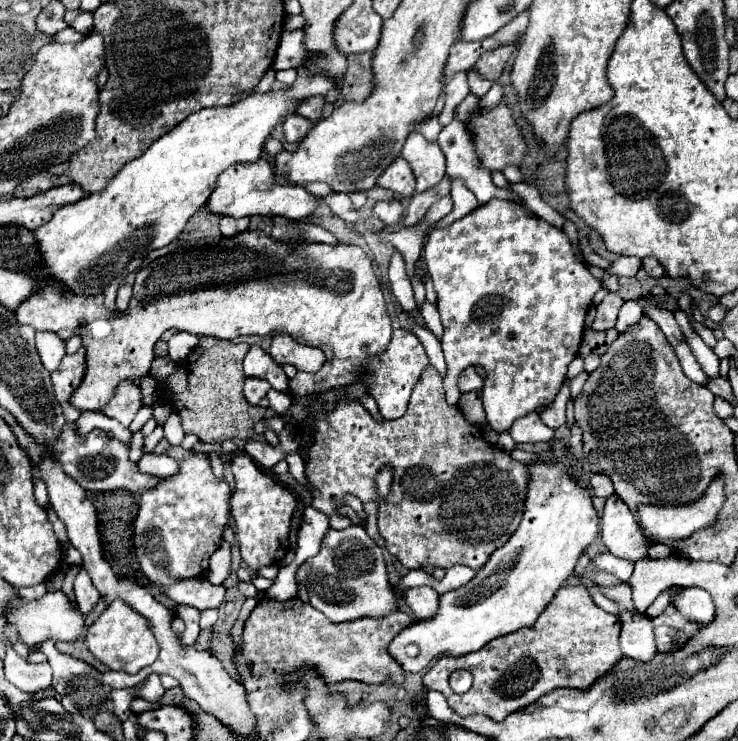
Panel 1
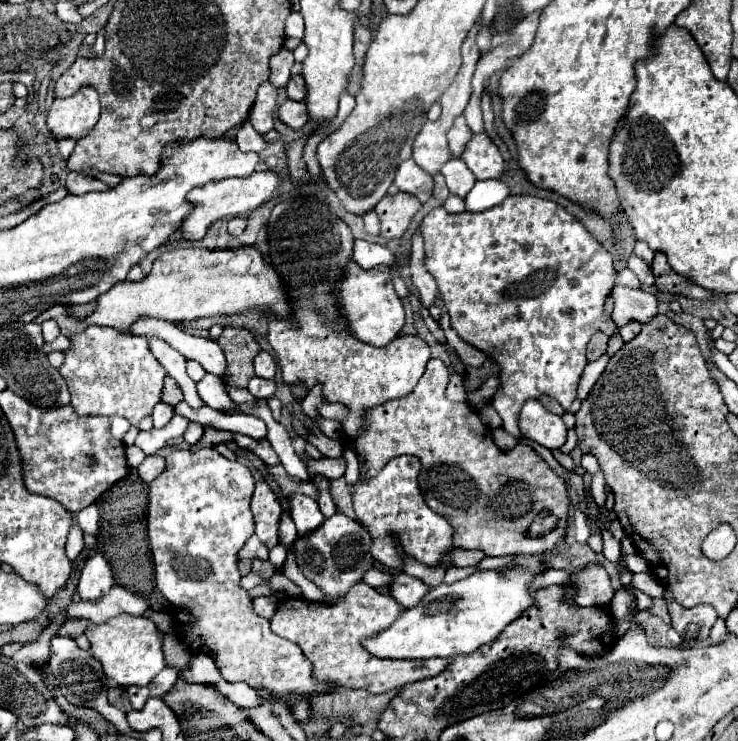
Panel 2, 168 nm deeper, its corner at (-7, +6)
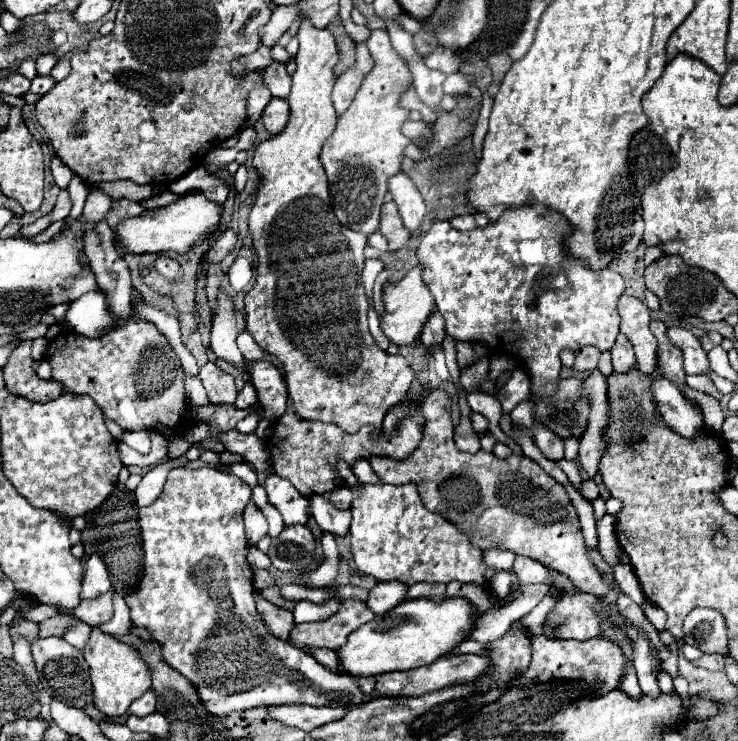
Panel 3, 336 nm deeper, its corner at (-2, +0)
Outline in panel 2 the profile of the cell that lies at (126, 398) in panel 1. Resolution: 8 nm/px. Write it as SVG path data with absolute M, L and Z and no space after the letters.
M89 326L87 330L71 336L71 348L65 352L65 362L59 372L71 390L71 406L79 416L123 416L133 426L137 426L145 416L149 416L153 406L161 400L163 378L167 376L163 366L151 354L147 338L123 334L103 326Z

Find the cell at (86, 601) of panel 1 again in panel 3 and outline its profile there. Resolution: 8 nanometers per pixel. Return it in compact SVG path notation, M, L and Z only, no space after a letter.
M90 554L88 562L86 562L86 570L84 570L84 584L82 584L80 598L82 600L98 598L98 596L106 594L108 590L112 590L108 568L98 554Z

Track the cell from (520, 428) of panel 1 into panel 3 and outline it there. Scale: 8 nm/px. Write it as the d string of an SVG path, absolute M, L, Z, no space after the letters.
M534 428L534 442L548 460L558 462L564 458L564 440L558 440L558 436L554 436L548 428Z

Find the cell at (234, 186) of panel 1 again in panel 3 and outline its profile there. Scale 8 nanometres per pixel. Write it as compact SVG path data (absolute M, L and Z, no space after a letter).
M190 194L170 206L146 210L140 216L120 220L114 230L114 242L120 242L122 250L128 254L156 254L156 252L184 254L198 240L198 236L204 234L216 222L220 222L220 218L222 208L216 202L206 200L204 194Z

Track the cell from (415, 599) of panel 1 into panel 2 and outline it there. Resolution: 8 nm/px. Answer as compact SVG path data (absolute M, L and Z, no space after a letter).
M397 574L395 580L389 586L391 596L403 606L403 608L411 608L417 606L431 590L431 586L427 586L423 580L413 578L409 574Z

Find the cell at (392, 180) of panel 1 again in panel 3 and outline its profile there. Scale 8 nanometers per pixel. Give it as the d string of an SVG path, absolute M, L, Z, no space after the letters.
M396 174L390 178L390 194L398 206L404 226L410 232L416 232L426 216L426 204L414 182L406 174Z

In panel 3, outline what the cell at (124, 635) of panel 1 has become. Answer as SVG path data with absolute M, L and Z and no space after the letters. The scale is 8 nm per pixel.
M94 628L90 640L84 648L84 658L90 666L90 680L94 688L94 706L108 718L120 718L128 712L130 704L140 698L152 684L150 670L146 662L130 648L128 644L120 644L114 636L102 634L100 628Z

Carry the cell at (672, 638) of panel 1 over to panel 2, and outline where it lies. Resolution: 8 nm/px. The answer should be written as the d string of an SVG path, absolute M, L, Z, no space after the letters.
M671 604L669 614L671 614L671 626L681 634L685 646L703 642L709 636L713 622L717 620L715 610L707 604L695 606L691 610L679 604Z

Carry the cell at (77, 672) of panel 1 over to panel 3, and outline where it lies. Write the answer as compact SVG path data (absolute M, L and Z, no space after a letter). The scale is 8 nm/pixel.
M40 638L32 644L32 658L38 670L38 680L46 692L52 692L52 696L66 706L84 708L92 700L92 688L88 678L88 664L82 656L82 650L70 646L64 638Z

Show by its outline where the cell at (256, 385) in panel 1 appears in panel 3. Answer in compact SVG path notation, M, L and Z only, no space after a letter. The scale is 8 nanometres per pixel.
M246 384L244 390L238 394L234 406L240 408L240 410L244 410L244 408L250 408L250 406L254 406L254 404L256 404L256 392L254 392L254 386L252 386L252 384Z

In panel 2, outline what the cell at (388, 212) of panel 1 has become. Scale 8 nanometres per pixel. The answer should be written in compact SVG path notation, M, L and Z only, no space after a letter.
M397 192L393 196L387 194L385 198L381 198L375 206L375 212L381 222L381 236L387 240L401 238L419 208L421 202L407 192Z

